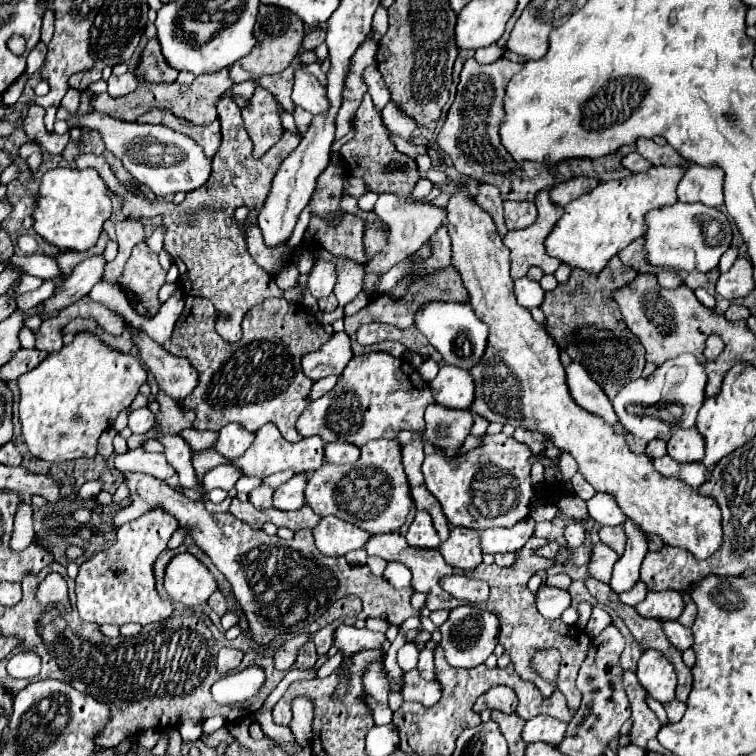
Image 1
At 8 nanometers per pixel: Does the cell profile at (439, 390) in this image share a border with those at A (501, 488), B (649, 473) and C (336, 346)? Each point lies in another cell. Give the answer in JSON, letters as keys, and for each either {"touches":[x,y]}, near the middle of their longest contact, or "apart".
{"A":"apart","B":{"touches":[474,388]},"C":"apart"}

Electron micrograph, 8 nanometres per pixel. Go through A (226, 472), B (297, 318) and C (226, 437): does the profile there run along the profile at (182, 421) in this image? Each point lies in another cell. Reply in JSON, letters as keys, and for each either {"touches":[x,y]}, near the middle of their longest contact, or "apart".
{"A":"apart","B":{"touches":[189,409]},"C":"apart"}

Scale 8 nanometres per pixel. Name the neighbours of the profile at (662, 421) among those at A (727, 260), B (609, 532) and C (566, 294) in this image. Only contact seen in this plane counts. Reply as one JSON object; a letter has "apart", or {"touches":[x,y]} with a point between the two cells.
{"A":"apart","B":"apart","C":{"touches":[624,385]}}

